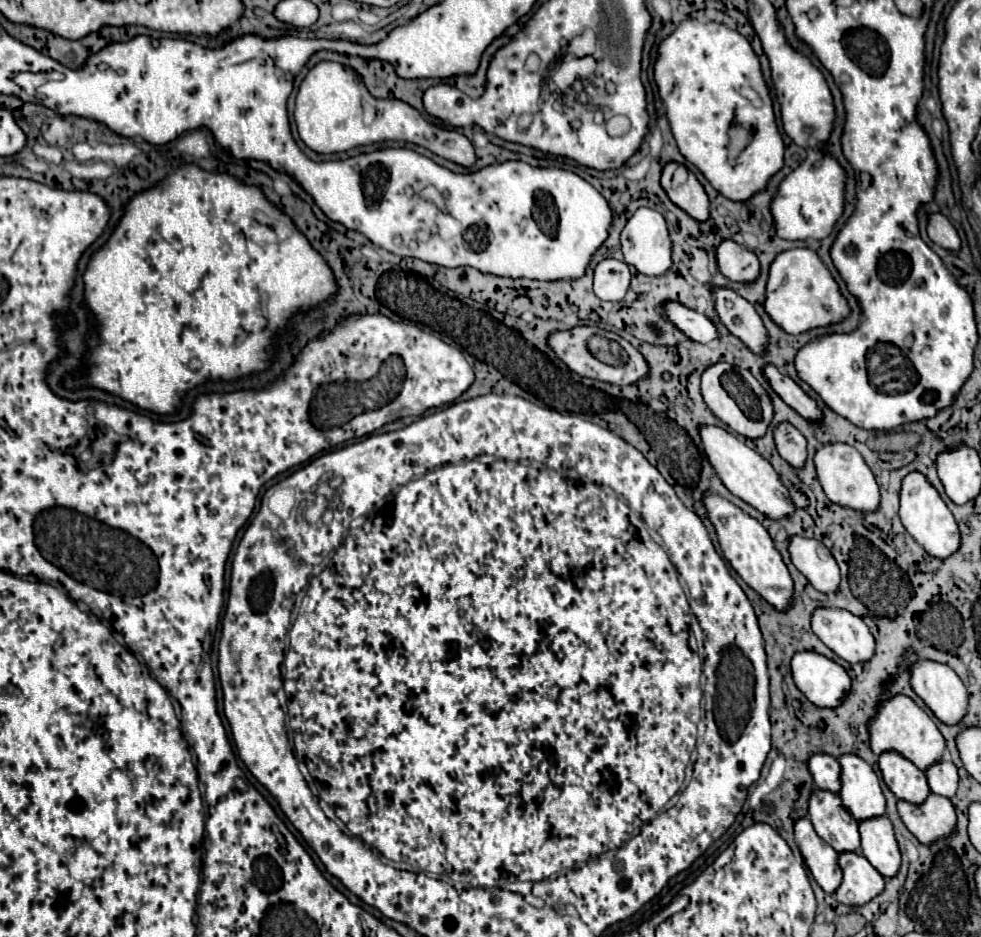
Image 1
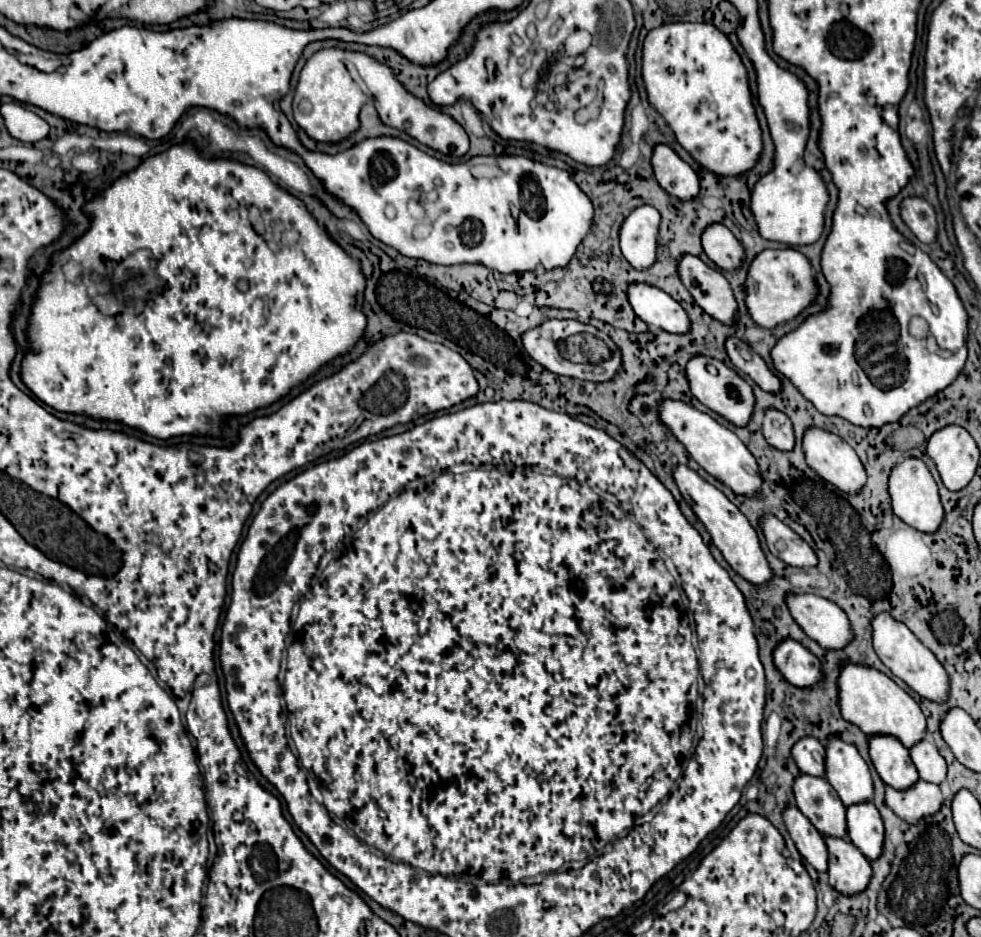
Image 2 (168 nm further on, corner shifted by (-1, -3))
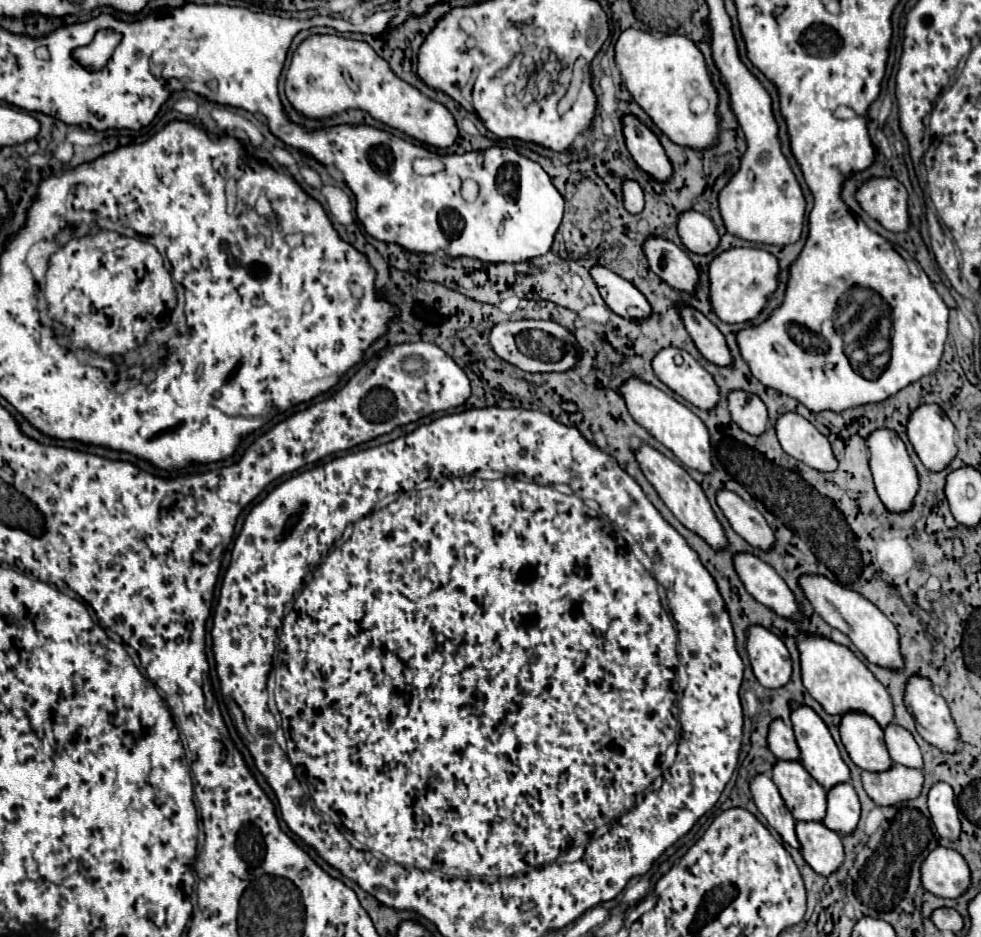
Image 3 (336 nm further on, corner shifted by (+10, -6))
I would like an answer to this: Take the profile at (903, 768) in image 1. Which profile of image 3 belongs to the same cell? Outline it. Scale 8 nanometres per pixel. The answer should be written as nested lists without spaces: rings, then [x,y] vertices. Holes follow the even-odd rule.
[[[843,715],[841,741],[857,767],[871,773],[883,773],[893,767],[883,743],[883,729],[869,715]]]

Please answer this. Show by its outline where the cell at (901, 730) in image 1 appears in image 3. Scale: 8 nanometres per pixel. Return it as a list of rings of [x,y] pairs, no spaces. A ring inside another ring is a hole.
[[[801,635],[799,651],[801,651],[803,685],[829,715],[865,713],[873,717],[883,729],[895,721],[891,695],[847,647],[831,643],[829,639],[807,639],[805,635]]]

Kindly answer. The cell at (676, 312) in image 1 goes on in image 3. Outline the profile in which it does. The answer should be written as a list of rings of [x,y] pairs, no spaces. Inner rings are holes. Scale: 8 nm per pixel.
[[[593,267],[591,275],[599,287],[599,293],[603,301],[609,305],[609,309],[625,319],[647,319],[651,317],[653,309],[647,297],[627,279],[607,271],[605,267]]]

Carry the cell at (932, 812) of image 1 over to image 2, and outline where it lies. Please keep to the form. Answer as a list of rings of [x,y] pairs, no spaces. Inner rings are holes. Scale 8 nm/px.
[[[926,780],[914,782],[914,788],[896,790],[886,786],[886,804],[906,822],[916,824],[924,816],[932,816],[942,806],[942,792],[938,784]]]

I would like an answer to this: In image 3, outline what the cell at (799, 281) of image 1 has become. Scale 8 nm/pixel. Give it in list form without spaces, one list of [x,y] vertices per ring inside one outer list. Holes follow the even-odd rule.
[[[735,247],[711,261],[709,279],[711,279],[711,305],[719,319],[723,319],[725,323],[747,323],[759,317],[769,297],[775,293],[779,285],[779,261],[765,249]]]

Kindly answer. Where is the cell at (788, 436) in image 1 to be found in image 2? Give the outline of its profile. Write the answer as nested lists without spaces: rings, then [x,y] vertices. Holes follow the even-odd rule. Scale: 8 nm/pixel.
[[[776,408],[764,410],[762,420],[762,434],[778,450],[792,450],[794,448],[794,430],[788,416]]]

